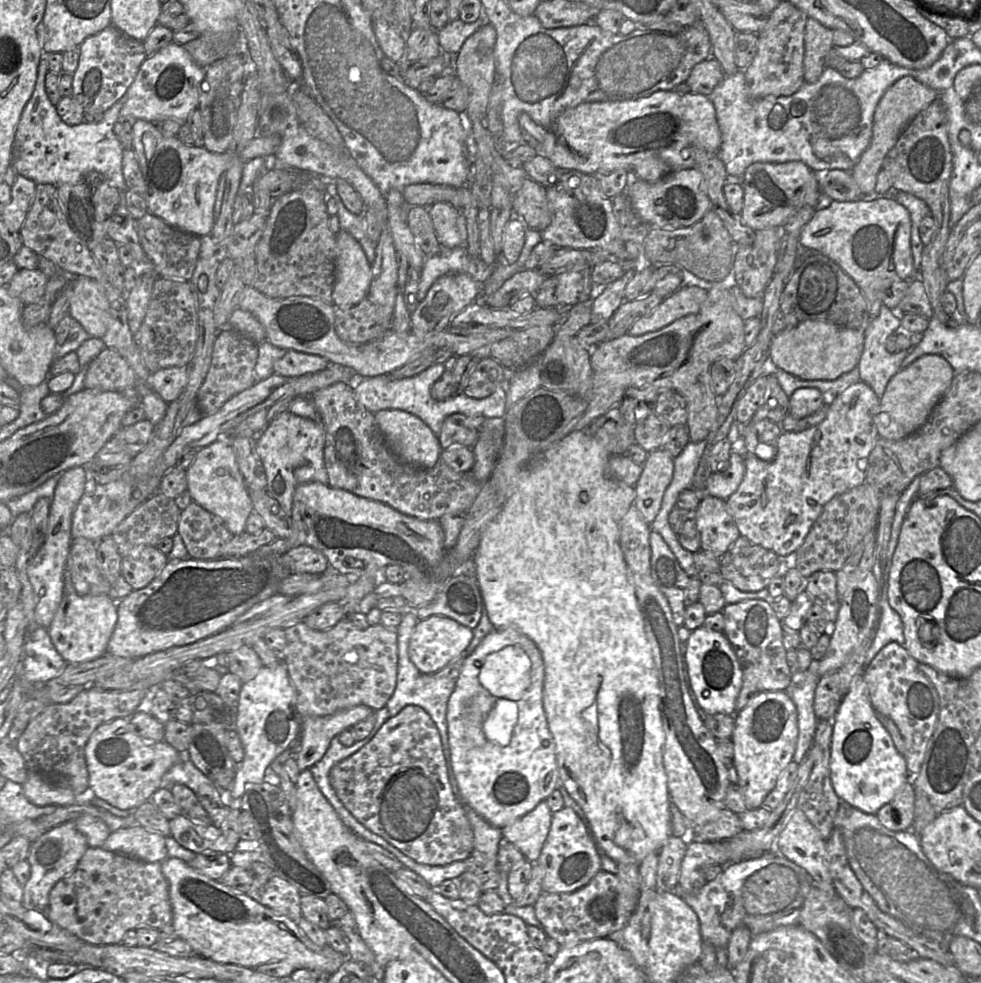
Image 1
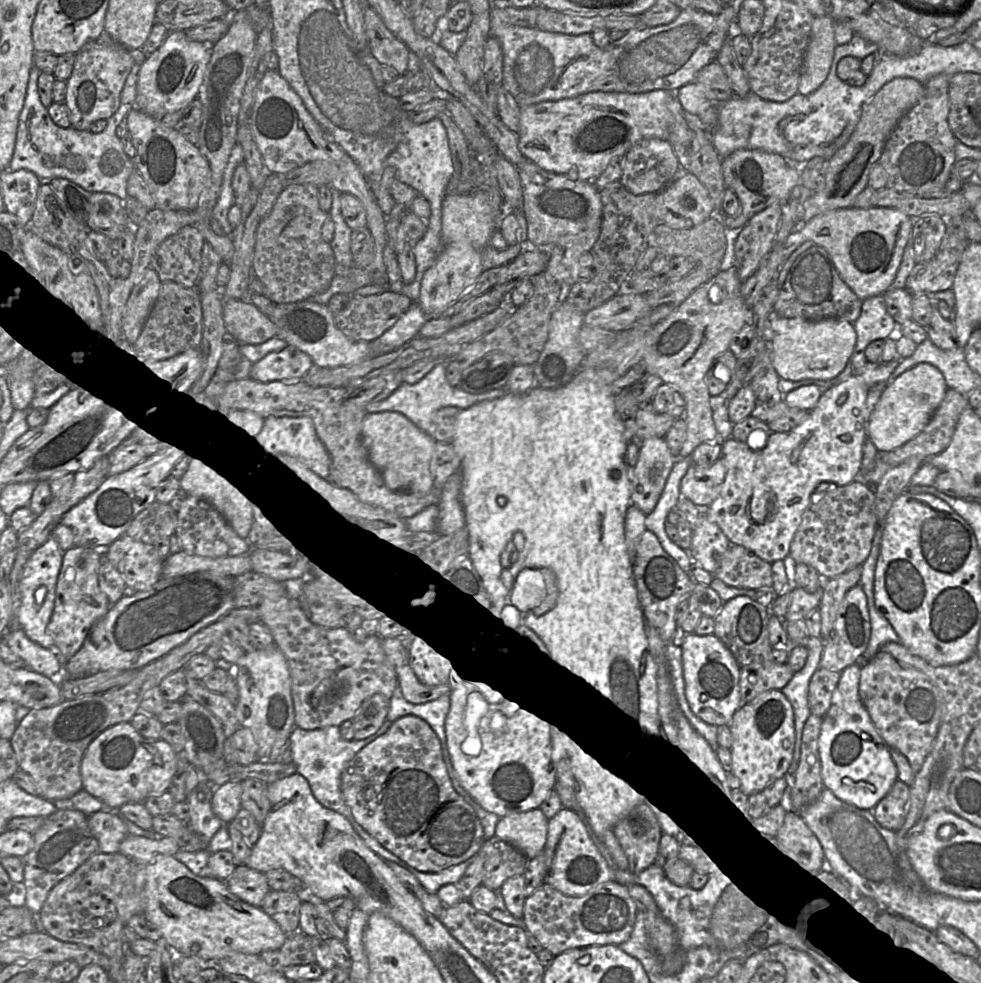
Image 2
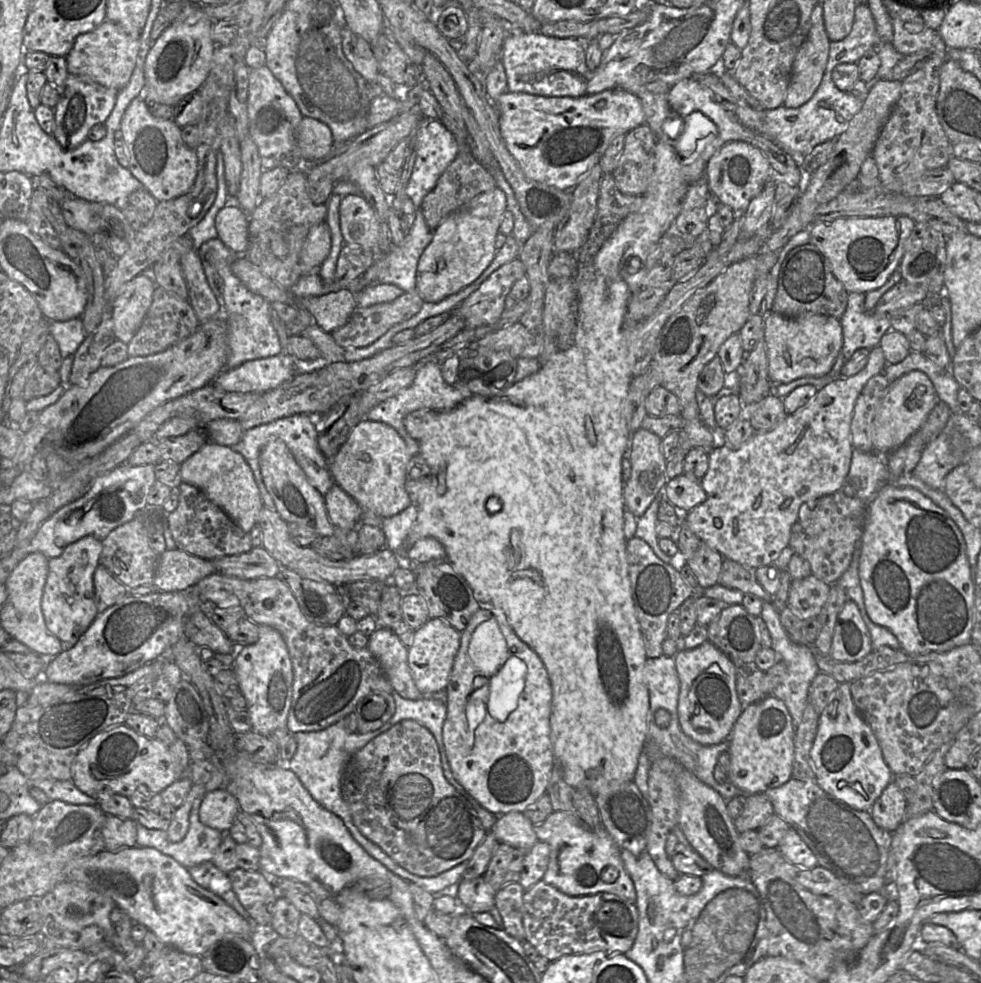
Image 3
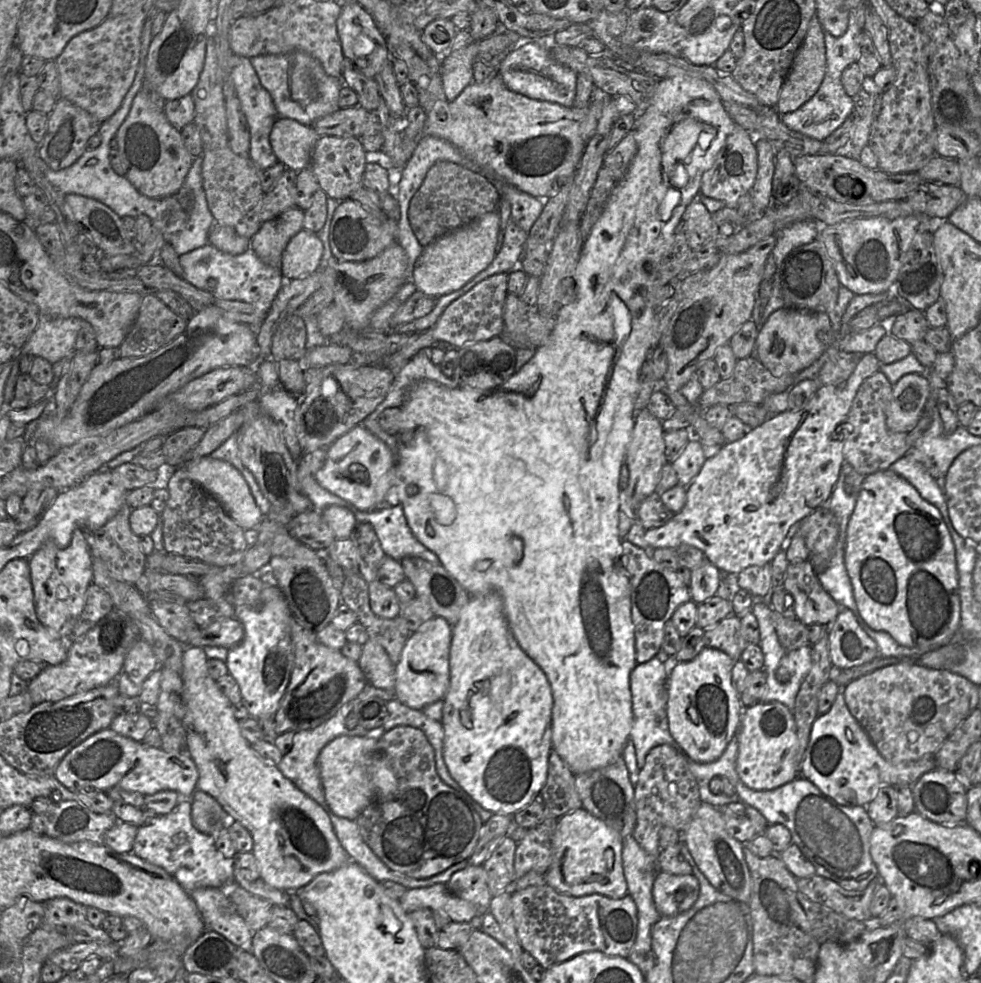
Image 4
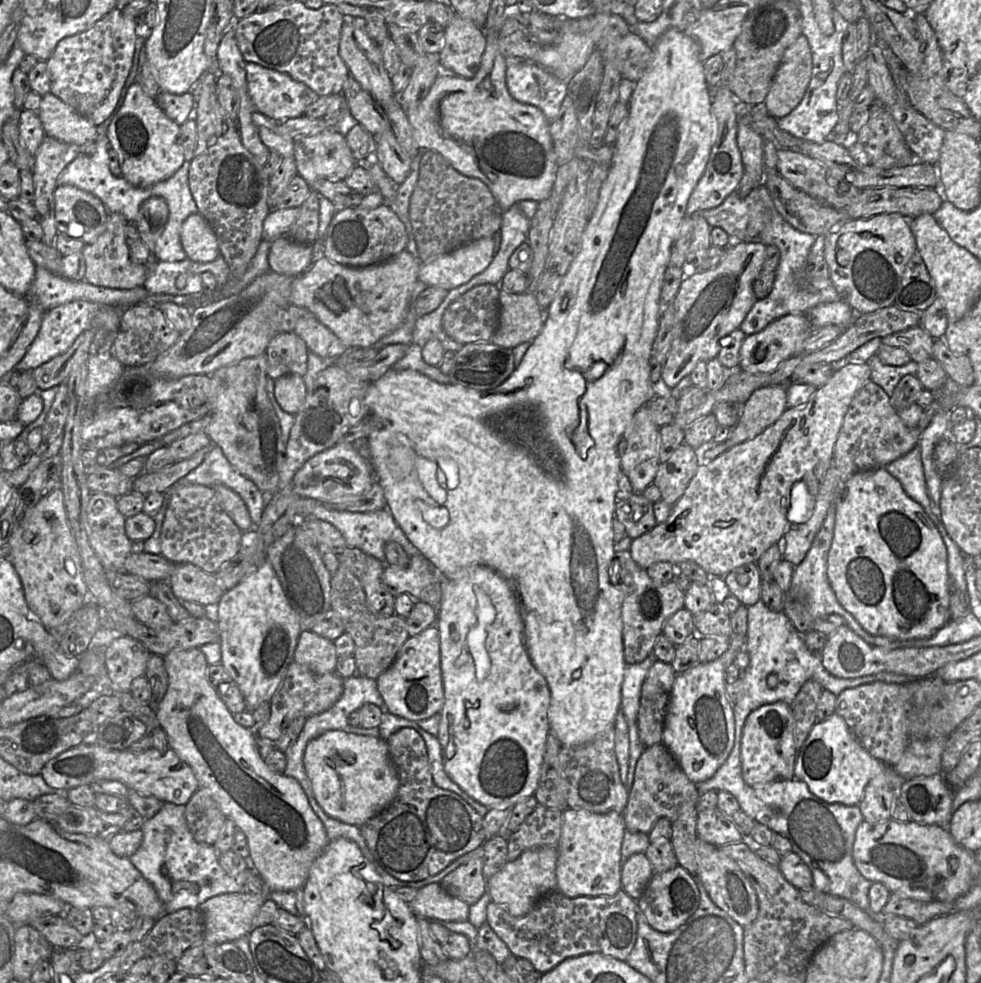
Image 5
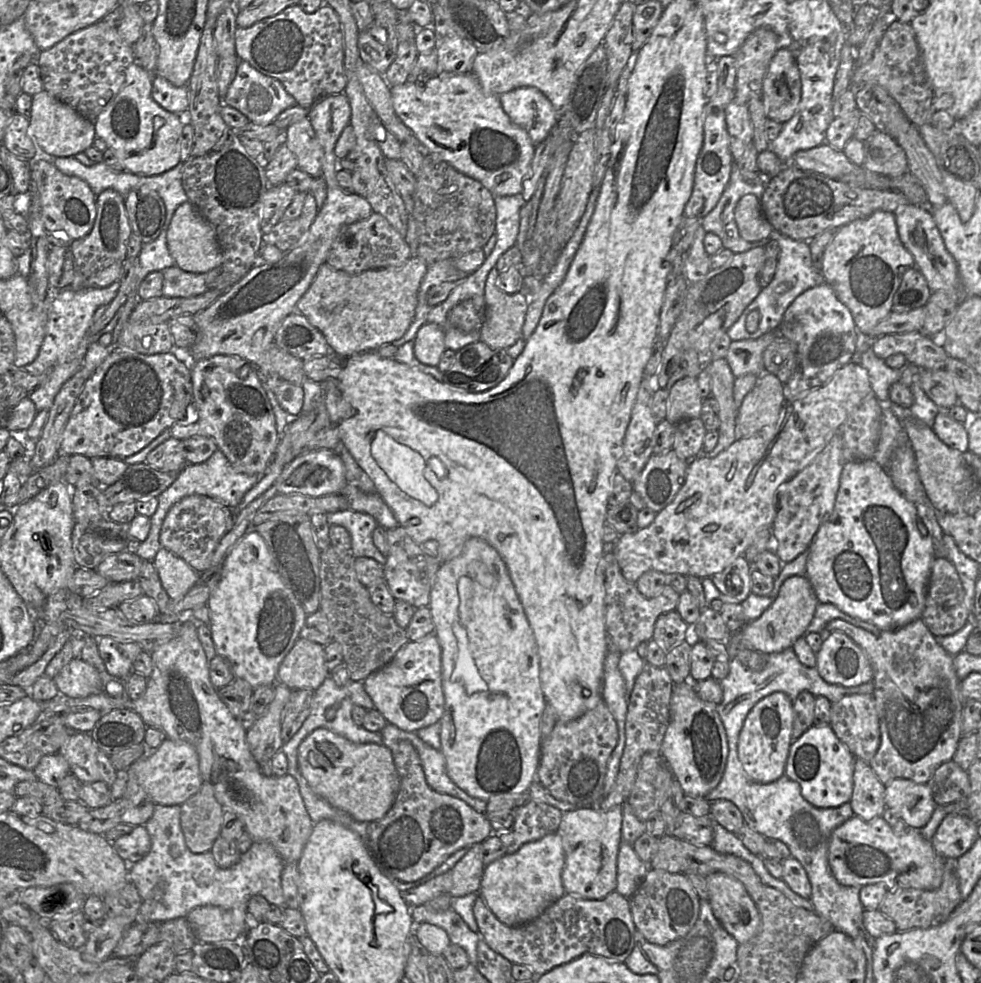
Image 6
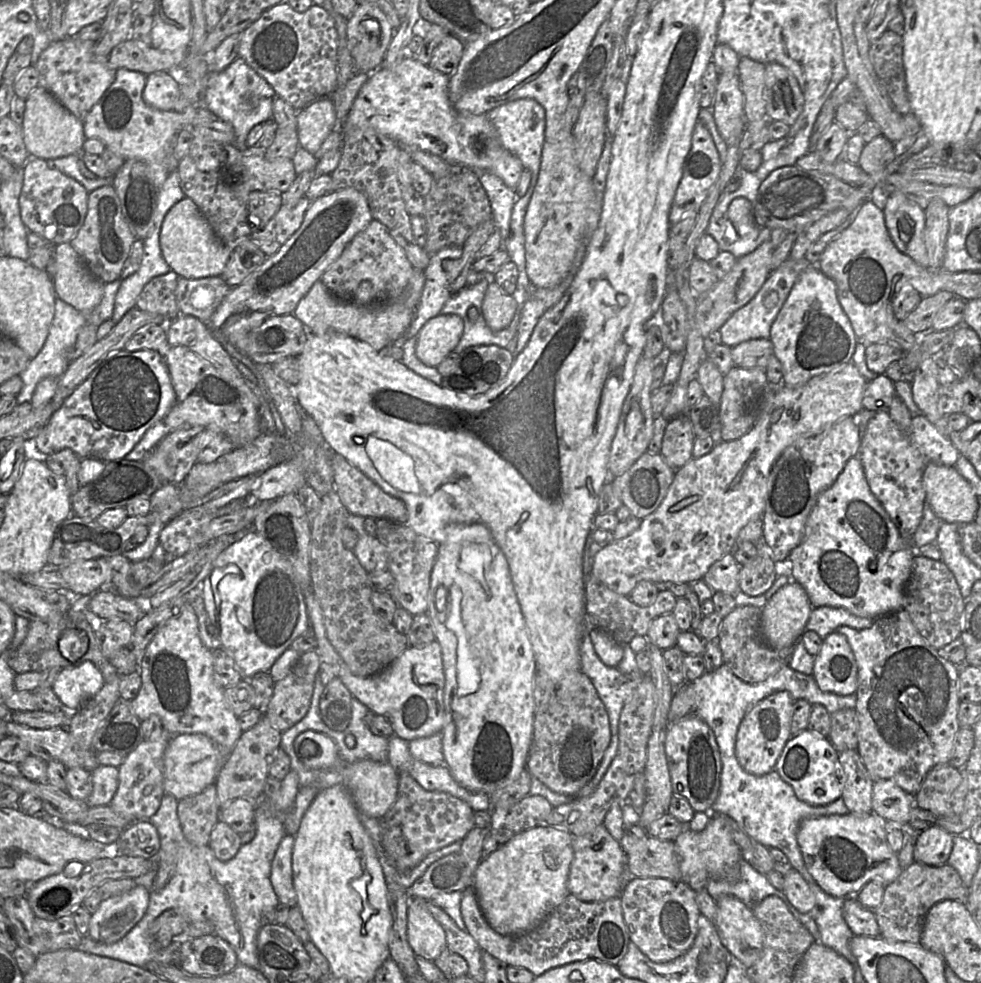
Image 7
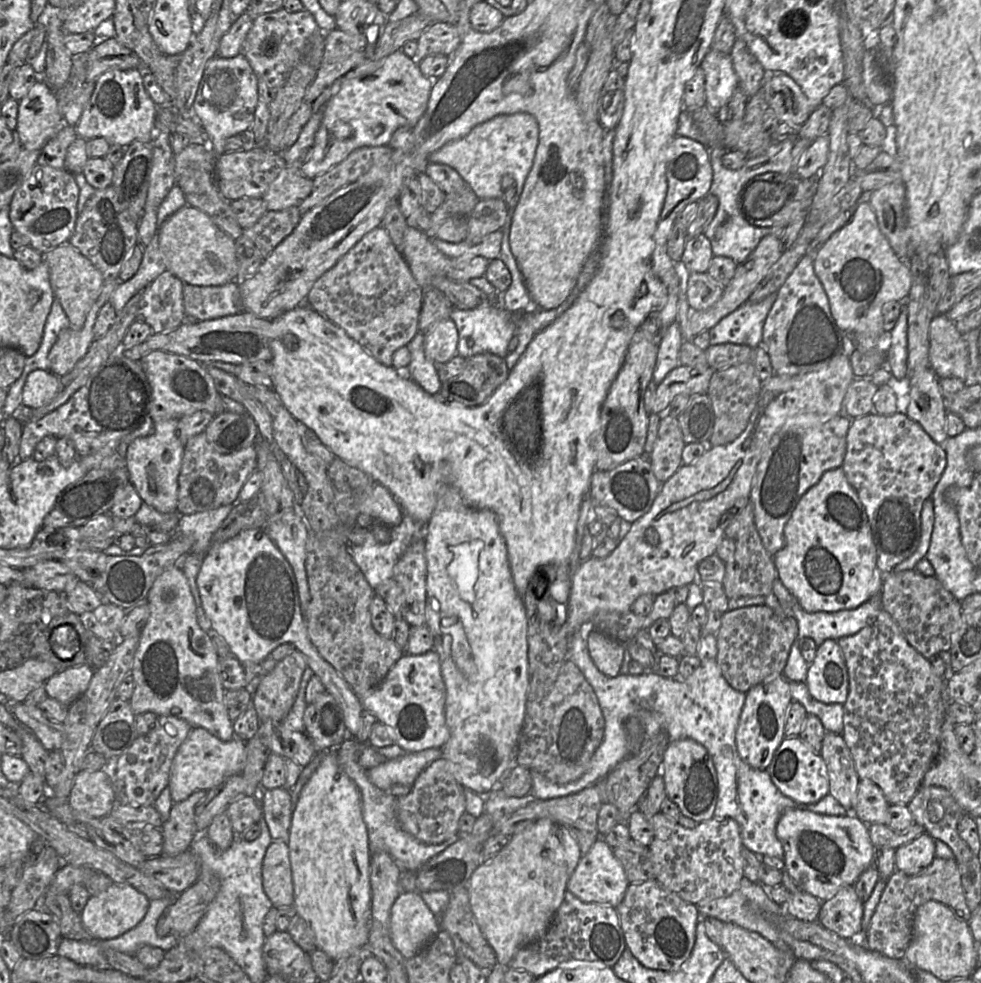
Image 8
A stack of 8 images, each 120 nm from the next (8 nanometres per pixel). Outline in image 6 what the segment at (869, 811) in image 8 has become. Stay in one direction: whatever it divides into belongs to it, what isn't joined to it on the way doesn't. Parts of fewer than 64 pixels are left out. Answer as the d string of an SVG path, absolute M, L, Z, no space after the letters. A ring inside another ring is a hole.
M894 779L885 788L886 809L895 812L908 828L921 829L937 807L927 783Z

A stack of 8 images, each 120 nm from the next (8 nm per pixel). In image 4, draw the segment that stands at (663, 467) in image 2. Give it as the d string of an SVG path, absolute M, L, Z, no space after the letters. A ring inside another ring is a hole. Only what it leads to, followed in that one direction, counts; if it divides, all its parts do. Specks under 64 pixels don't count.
M647 408L637 413L632 437L624 456L624 463L629 470L629 482L626 490L622 492L622 509L628 509L632 514L641 501L655 492L662 468L667 463L664 454L664 433L661 421Z

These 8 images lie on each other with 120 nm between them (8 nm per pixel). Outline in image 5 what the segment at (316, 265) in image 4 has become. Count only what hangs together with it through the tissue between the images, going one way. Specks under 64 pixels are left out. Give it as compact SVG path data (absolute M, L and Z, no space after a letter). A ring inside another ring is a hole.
M285 236L270 243L268 263L275 273L295 278L305 273L315 260L312 244L300 244Z

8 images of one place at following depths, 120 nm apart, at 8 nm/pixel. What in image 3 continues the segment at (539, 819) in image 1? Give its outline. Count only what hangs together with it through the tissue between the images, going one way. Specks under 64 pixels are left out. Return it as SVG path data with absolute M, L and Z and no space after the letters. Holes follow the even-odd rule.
M523 812L499 815L491 832L500 843L508 844L522 852L529 851L539 841L534 825Z

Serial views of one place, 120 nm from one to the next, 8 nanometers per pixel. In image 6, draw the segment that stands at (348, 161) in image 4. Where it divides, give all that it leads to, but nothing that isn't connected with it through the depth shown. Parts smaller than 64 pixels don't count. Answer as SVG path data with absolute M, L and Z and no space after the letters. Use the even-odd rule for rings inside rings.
M307 118L284 130L285 144L297 159L297 167L314 178L322 177L324 149Z

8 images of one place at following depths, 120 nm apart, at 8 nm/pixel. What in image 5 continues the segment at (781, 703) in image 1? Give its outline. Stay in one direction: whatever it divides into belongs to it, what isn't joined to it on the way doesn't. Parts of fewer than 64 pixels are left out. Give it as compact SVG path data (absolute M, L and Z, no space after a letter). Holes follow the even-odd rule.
M777 701L764 704L752 711L743 725L740 754L742 776L749 785L795 779L797 750L794 742L794 717L791 706L783 701Z

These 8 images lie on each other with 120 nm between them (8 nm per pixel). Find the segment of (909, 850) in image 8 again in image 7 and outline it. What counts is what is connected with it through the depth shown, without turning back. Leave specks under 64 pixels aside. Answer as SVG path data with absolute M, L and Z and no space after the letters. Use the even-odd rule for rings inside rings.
M938 825L922 830L914 845L914 861L929 866L947 863L953 848L953 838L953 834Z

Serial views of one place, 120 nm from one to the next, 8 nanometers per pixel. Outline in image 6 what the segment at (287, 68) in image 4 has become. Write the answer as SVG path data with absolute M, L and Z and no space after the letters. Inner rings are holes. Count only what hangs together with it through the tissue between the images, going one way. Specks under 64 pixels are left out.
M239 60L235 78L222 98L222 103L240 111L250 123L267 125L272 123L281 112L295 106L296 100L279 80L262 74L245 60Z

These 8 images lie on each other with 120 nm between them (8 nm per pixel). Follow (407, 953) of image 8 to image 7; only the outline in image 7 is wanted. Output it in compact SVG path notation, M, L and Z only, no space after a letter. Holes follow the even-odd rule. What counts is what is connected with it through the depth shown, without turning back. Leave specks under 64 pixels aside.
M409 899L407 939L416 956L434 961L447 948L447 939L444 929L429 912L427 901Z

